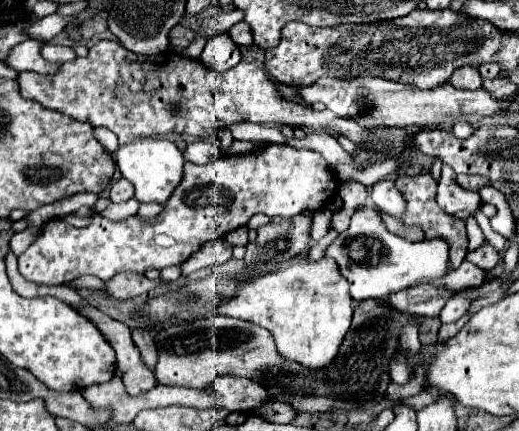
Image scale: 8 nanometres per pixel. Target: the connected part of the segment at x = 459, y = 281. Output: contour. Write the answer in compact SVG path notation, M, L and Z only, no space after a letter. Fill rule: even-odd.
M464 260L460 264L460 268L448 272L442 280L422 280L420 284L436 284L438 288L452 288L452 292L454 292L454 290L462 290L462 288L484 284L484 276L486 276L484 270L480 270L472 262Z

